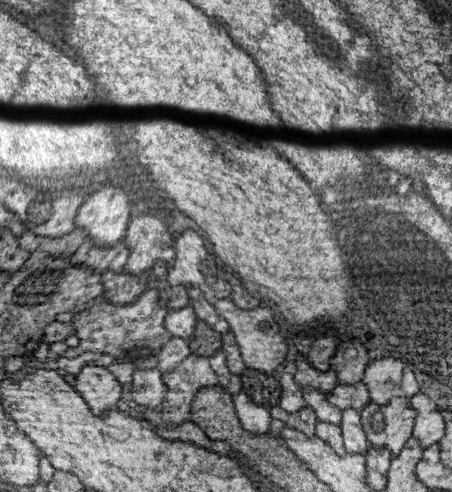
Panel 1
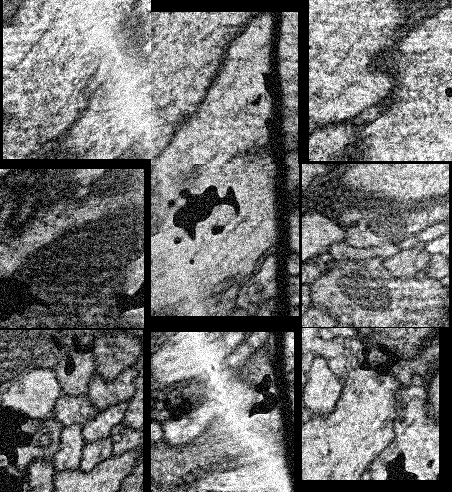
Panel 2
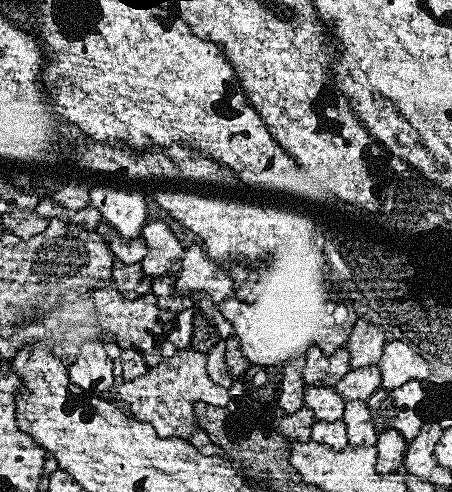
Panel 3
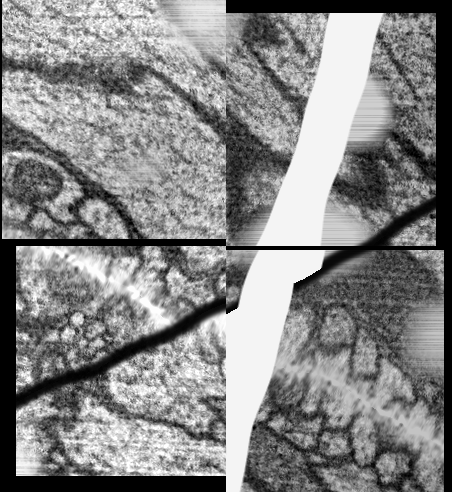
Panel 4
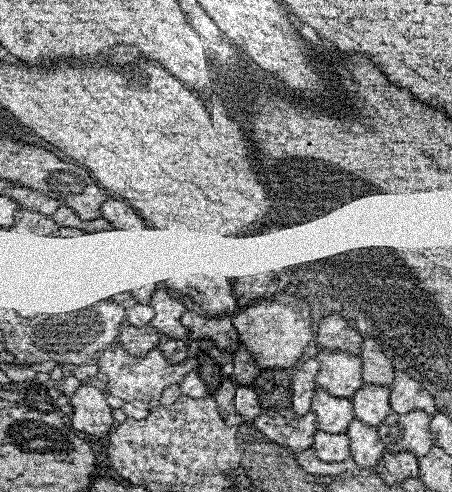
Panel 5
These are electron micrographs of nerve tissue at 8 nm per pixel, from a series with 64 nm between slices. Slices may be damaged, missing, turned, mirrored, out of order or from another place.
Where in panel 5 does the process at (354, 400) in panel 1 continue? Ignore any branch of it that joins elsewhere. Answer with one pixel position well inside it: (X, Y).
(371, 406)

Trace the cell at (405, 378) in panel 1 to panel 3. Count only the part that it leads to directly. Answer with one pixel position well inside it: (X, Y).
(399, 364)

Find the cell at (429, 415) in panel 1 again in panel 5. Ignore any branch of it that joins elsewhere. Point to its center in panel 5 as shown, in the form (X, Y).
(450, 436)

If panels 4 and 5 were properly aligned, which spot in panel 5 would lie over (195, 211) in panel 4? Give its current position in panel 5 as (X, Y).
(212, 212)

